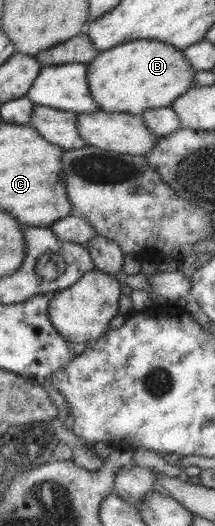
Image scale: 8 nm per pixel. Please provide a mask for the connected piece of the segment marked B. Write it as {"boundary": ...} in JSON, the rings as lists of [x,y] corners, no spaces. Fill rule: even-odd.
{"boundary":[[[132,40],[99,51],[86,69],[89,95],[105,112],[140,115],[147,109],[169,107],[195,85],[196,70],[189,66],[182,51],[157,40]]]}

